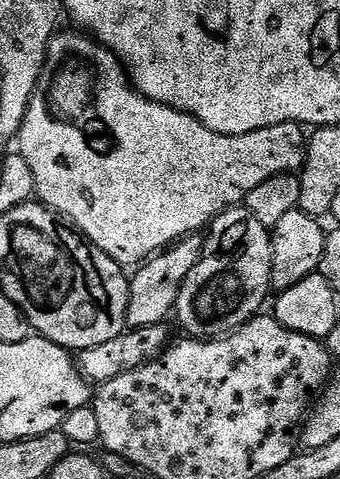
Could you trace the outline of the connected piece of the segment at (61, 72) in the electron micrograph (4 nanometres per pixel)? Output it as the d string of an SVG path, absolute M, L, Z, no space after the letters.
M62 31L60 34L54 35L49 42L45 68L41 72L31 102L27 106L27 114L23 118L19 137L19 145L21 144L19 154L27 162L27 166L31 166L31 174L35 178L36 199L46 208L54 209L58 216L65 217L70 224L80 226L81 235L88 236L90 240L96 242L99 250L105 251L118 264L122 266L140 265L154 254L176 244L178 240L204 229L220 212L226 212L228 208L240 205L245 196L251 193L251 190L263 182L267 182L269 178L275 178L276 175L300 173L305 164L305 149L307 147L306 133L301 133L304 132L302 125L292 122L276 124L260 128L251 134L239 134L238 136L224 136L218 132L207 130L207 126L203 126L203 122L199 122L194 116L175 110L171 106L154 104L153 101L145 99L133 87L125 69L121 67L120 60L109 48L103 47L96 40L80 31L72 31L65 33Z

